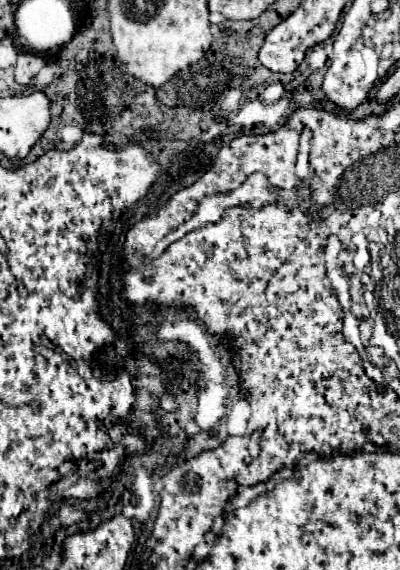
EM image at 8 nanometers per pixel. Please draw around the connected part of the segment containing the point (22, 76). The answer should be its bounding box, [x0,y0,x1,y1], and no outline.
[16,53,46,85]

